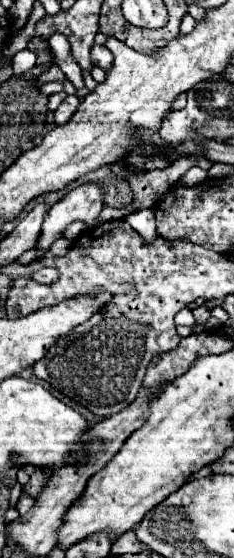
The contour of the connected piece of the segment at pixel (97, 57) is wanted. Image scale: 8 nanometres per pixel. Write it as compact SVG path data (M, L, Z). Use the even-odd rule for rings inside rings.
M94 45L92 51L90 51L90 55L92 55L92 63L94 63L94 65L100 65L102 69L110 67L110 59L112 59L112 55L110 55L110 51L106 51L106 47Z

